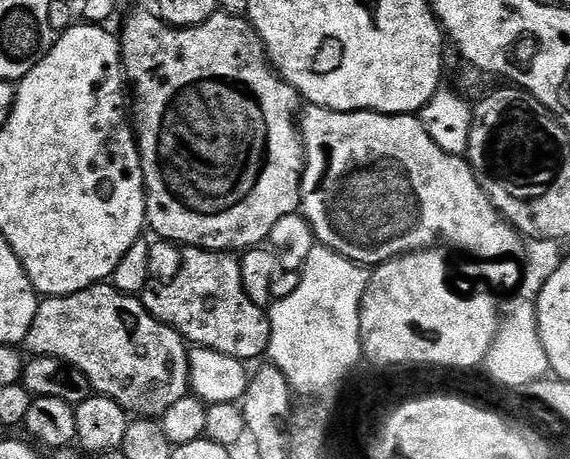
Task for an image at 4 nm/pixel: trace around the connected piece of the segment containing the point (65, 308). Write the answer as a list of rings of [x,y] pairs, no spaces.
[[[109,282],[92,284],[87,290],[79,290],[70,296],[42,299],[23,348],[33,356],[59,358],[75,366],[88,378],[96,395],[119,402],[121,408],[137,418],[160,418],[179,402],[179,398],[191,392],[186,341],[171,326],[155,319],[136,295],[120,292]]]

